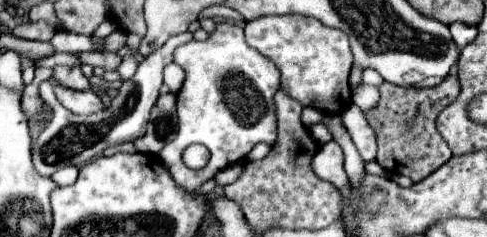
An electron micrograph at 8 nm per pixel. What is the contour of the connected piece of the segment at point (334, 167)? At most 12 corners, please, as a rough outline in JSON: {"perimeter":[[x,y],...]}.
{"perimeter":[[335,139],[321,145],[313,171],[343,193],[349,185],[343,149]]}

